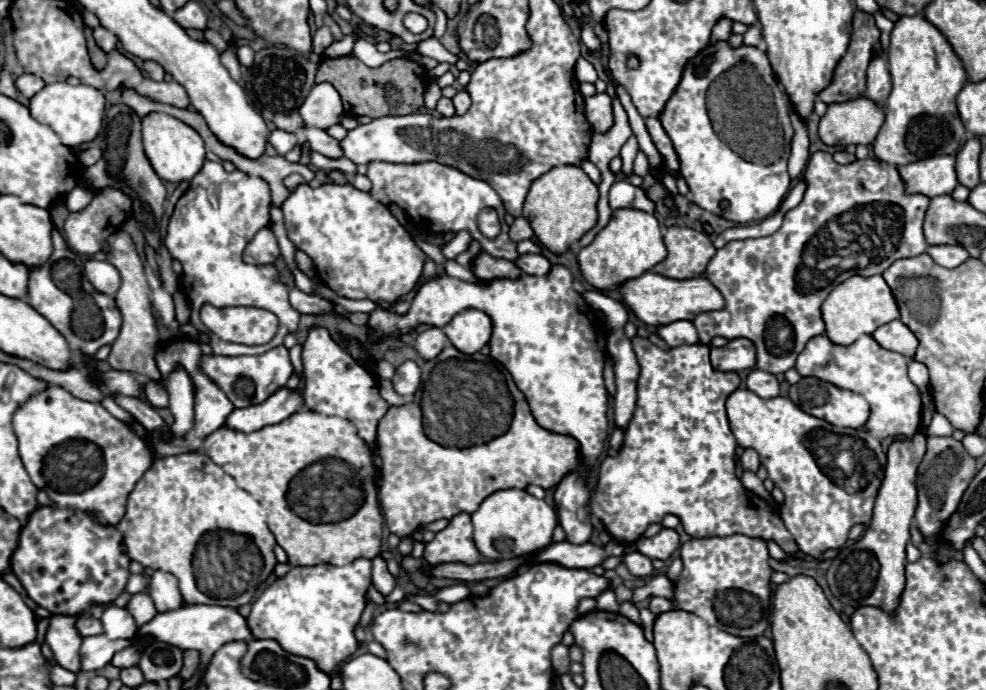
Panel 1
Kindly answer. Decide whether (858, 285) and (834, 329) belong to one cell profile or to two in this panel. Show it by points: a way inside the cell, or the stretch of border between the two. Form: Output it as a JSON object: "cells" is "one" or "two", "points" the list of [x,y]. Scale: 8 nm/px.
{"cells":"one","points":[[846,309]]}

